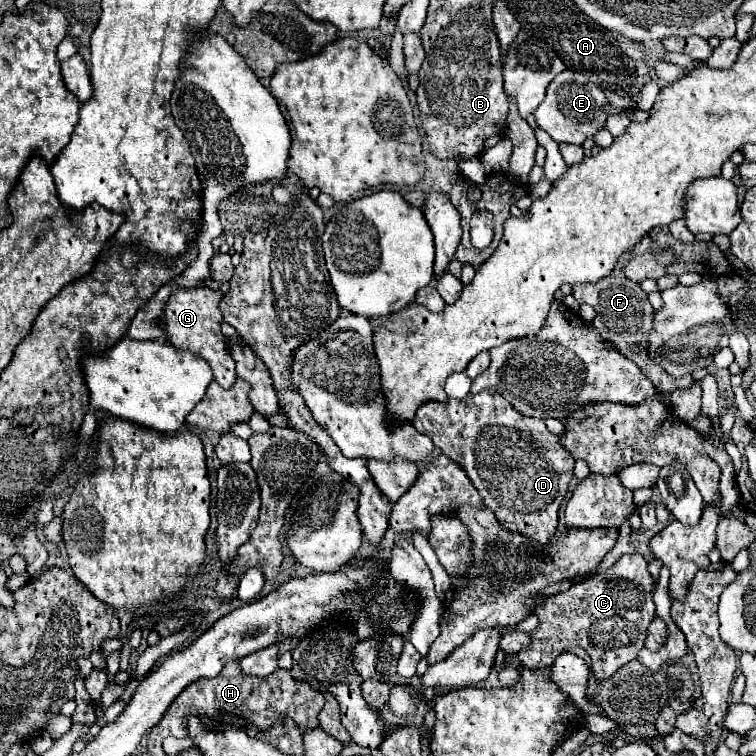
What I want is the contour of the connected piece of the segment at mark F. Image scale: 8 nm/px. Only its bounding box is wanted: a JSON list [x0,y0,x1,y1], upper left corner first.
[572,236,694,394]

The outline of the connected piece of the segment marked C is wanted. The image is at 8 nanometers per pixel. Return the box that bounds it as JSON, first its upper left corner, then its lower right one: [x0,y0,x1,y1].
[518,554,656,680]

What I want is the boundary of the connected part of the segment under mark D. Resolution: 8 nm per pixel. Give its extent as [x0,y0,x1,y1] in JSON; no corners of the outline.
[412,388,574,544]

